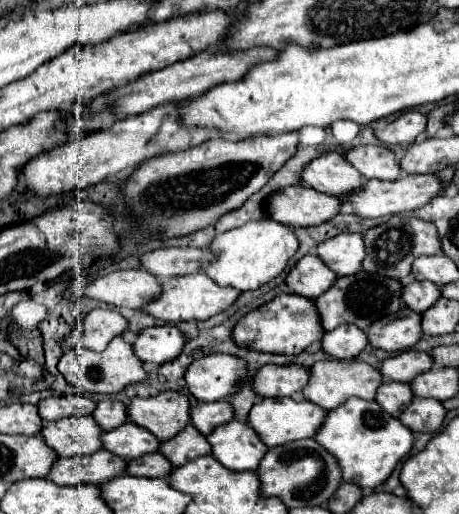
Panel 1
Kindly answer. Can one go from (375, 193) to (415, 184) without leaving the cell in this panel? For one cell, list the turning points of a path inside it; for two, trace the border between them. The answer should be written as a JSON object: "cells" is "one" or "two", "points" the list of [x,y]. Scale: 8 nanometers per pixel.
{"cells":"one","points":[[381,197]]}

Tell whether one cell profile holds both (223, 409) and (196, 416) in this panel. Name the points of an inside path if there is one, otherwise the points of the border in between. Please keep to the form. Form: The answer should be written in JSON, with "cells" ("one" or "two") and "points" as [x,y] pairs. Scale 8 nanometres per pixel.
{"cells":"one","points":[[210,409]]}

